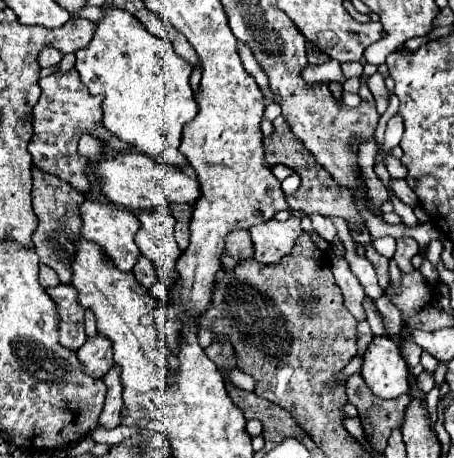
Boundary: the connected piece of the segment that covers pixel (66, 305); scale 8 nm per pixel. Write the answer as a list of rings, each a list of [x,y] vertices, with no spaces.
[[[56,285],[46,289],[48,297],[56,301],[58,309],[58,341],[68,351],[78,351],[86,341],[84,333],[84,309],[78,303],[76,289],[72,285]]]

